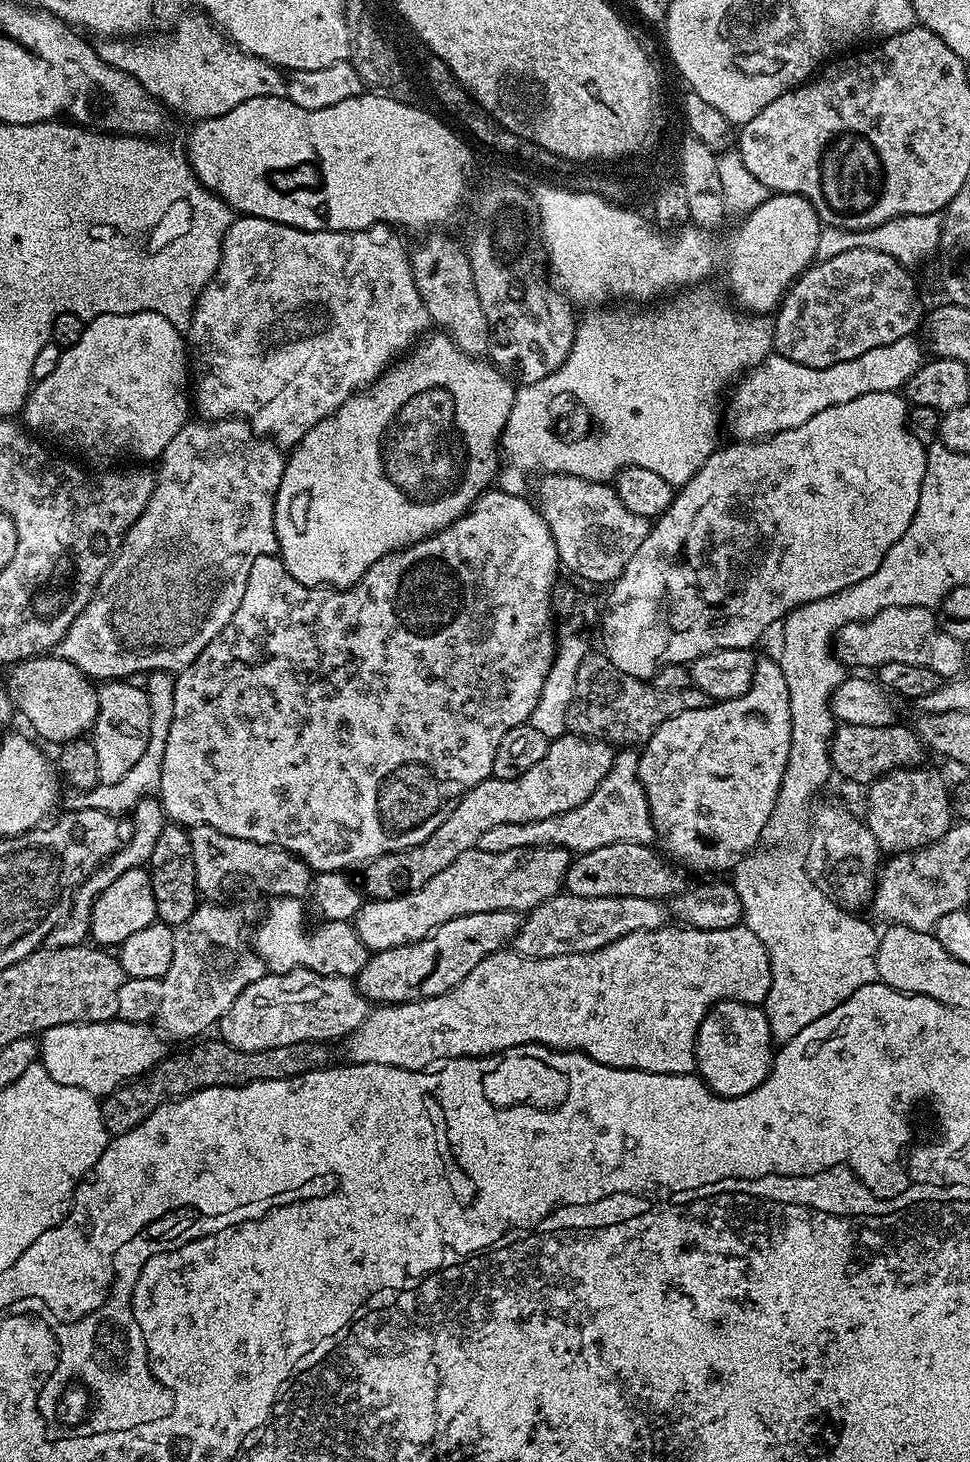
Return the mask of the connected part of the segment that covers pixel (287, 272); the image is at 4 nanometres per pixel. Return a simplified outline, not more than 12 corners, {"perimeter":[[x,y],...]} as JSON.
{"perimeter":[[237,215],[195,411],[291,450],[430,328],[386,224]]}

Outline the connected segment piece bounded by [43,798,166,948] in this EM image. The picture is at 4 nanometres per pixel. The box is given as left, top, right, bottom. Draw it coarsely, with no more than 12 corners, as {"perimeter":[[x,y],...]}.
{"perimeter":[[159,799],[138,801],[132,833],[91,872],[43,947],[92,935],[94,902],[114,878],[147,865],[166,823]]}

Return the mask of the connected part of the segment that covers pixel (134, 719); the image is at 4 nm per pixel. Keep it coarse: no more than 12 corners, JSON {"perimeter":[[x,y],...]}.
{"perimeter":[[139,683],[98,688],[90,729],[101,784],[126,778],[150,738]]}

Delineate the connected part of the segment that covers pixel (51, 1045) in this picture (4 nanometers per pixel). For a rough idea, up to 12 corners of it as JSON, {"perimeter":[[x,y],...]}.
{"perimeter":[[119,1018],[47,1028],[38,1060],[54,1082],[109,1096],[166,1049]]}

